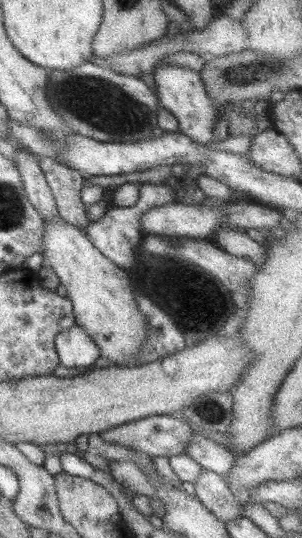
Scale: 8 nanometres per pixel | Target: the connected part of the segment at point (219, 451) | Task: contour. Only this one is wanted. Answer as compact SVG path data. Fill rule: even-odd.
M197 431L189 440L184 454L192 458L194 463L198 464L203 470L222 476L230 473L236 459L226 447L200 436Z

